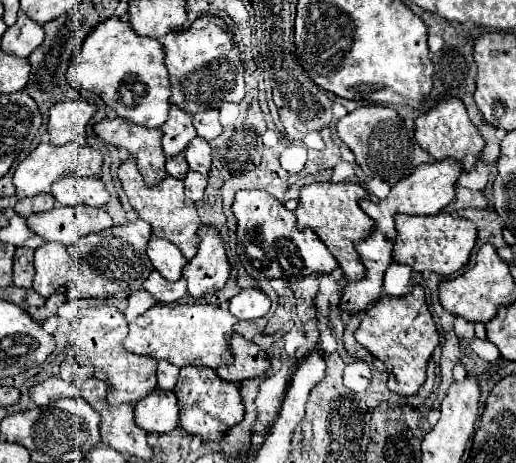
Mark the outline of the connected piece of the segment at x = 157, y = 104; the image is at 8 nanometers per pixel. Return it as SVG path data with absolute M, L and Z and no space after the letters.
M108 18L94 28L72 57L66 78L72 88L94 92L118 118L138 126L160 128L168 118L170 82L164 68L164 48L158 40L136 36L130 24L120 18Z

